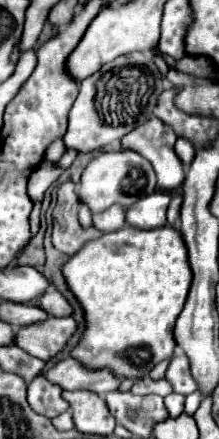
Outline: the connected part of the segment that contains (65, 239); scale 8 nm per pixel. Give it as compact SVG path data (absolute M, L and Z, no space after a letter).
M66 181L58 187L58 203L54 207L54 231L52 243L58 251L74 255L84 243L98 239L100 231L84 231L78 223L78 197L74 193L74 183Z

